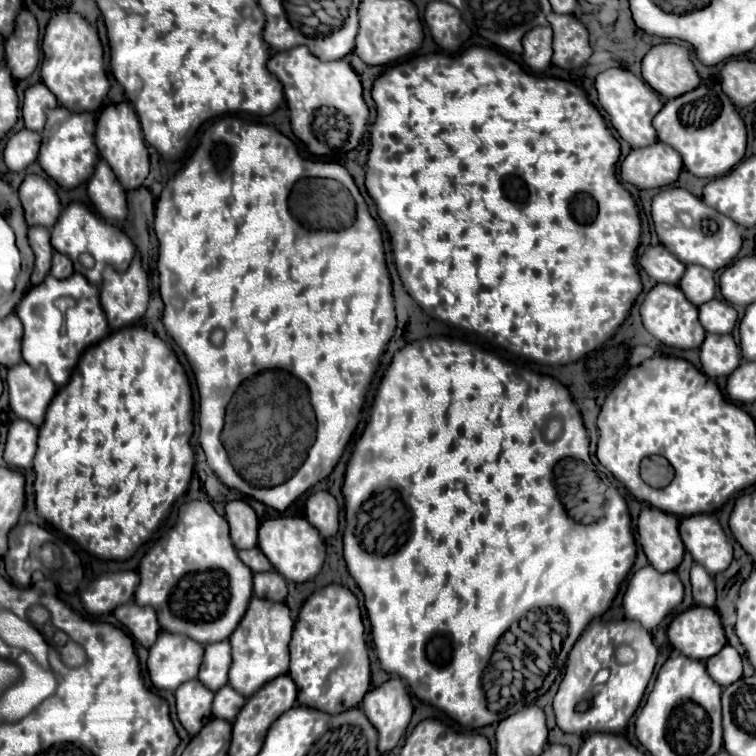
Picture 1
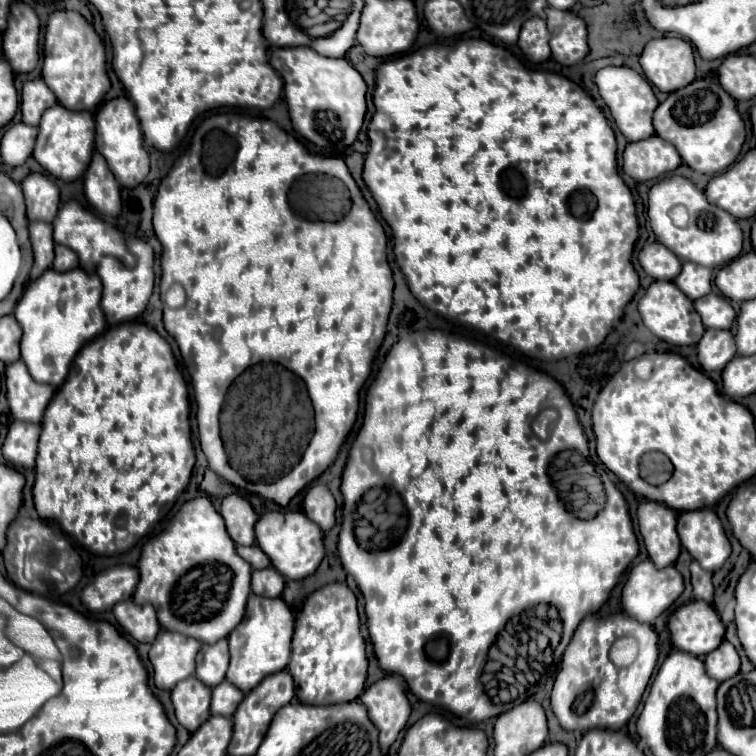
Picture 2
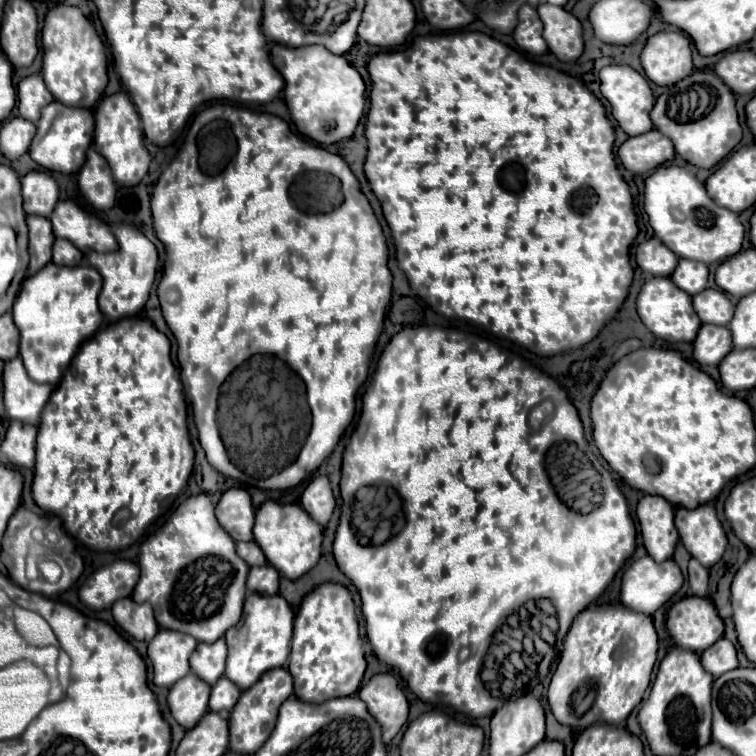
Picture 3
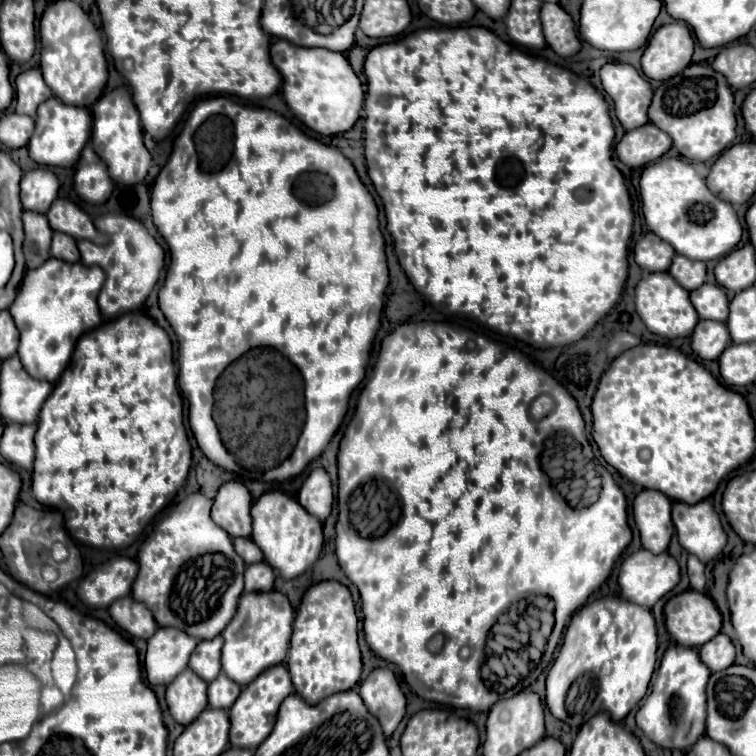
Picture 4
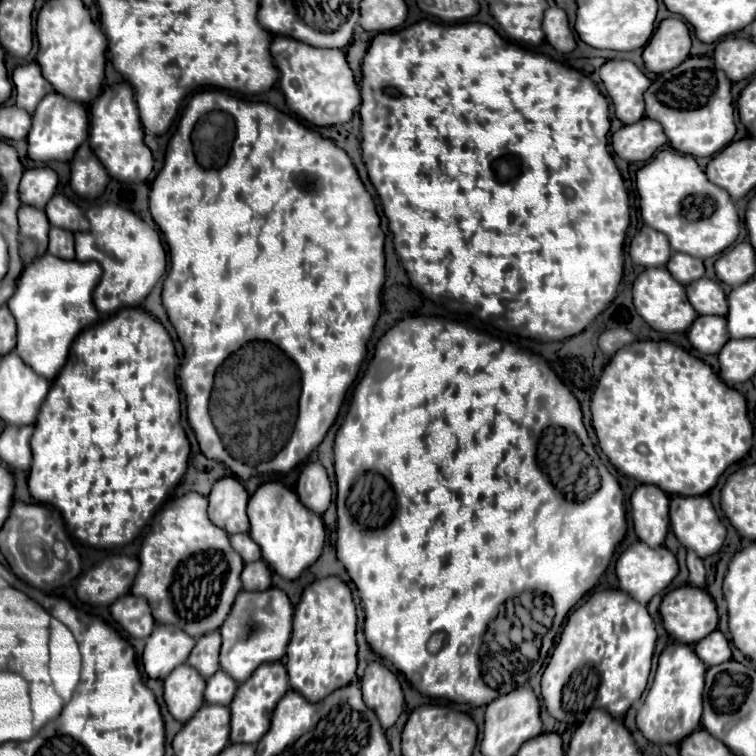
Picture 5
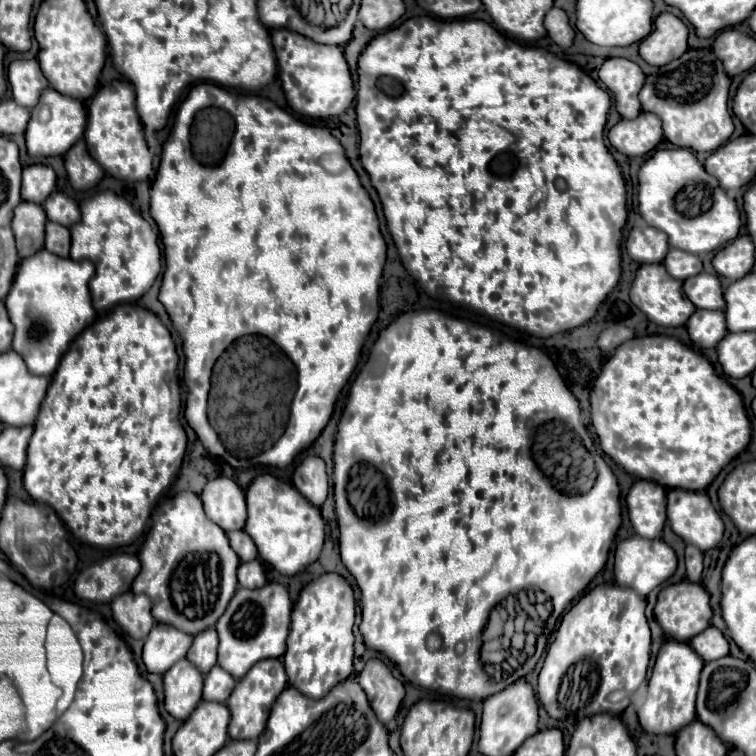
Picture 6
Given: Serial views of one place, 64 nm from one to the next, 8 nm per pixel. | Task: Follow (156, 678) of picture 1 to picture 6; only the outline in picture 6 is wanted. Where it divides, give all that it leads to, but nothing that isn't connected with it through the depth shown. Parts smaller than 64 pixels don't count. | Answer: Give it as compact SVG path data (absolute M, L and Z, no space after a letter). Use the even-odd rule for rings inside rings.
M156 624L152 632L146 638L144 644L144 666L152 674L164 674L176 660L186 658L188 648L192 646L192 636L168 626L168 624Z

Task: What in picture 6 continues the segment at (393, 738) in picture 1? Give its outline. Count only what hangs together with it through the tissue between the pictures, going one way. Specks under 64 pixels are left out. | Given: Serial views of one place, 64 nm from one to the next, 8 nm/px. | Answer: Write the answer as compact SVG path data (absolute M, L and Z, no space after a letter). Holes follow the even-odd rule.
M378 658L368 660L362 674L358 674L356 680L364 688L378 720L382 724L394 720L404 698L404 686L390 674L386 664Z

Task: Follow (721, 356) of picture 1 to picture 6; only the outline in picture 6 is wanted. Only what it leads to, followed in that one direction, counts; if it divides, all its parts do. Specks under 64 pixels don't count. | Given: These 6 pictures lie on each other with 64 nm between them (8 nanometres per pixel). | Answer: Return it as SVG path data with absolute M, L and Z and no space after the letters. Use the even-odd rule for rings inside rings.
M696 310L688 324L690 340L698 348L716 348L718 342L728 334L728 328L724 324L722 312L708 312L708 310Z

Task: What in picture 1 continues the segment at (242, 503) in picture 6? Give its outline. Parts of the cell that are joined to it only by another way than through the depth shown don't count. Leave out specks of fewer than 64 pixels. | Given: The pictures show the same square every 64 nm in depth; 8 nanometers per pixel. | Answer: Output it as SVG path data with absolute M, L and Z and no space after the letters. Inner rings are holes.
M234 500L226 506L226 520L230 524L230 536L238 550L256 548L258 544L258 518L256 512L242 500Z

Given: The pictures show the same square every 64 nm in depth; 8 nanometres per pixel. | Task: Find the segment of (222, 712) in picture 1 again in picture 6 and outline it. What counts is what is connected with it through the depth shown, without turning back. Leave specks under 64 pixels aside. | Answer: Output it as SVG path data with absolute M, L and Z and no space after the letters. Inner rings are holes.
M214 666L204 676L204 700L224 704L228 700L228 696L232 694L234 686L236 686L236 680L220 666Z

